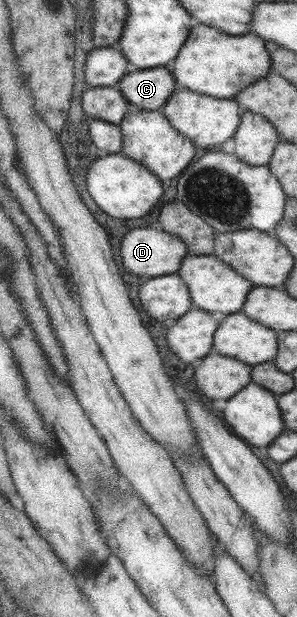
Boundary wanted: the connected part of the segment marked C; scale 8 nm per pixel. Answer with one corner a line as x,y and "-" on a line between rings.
169,67
130,69
121,77
117,89
132,110
157,111
173,94
175,78
169,73

